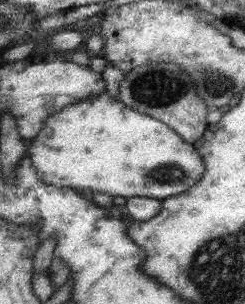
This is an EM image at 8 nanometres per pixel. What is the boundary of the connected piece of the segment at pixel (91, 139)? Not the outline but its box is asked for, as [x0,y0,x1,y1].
[28,91,206,200]

